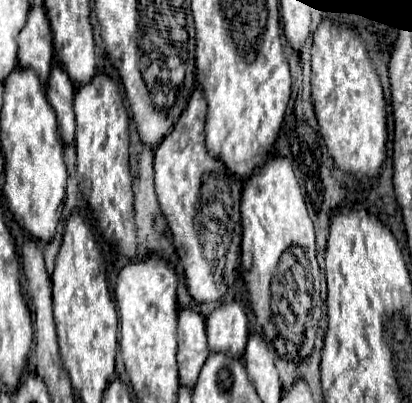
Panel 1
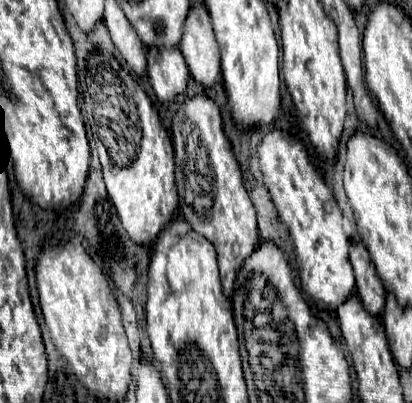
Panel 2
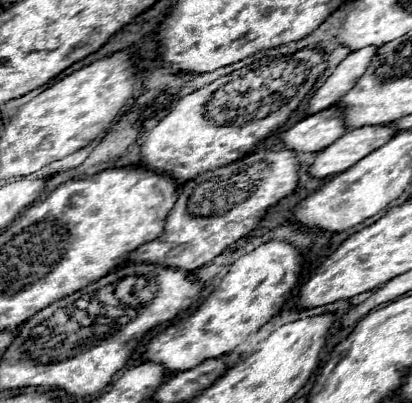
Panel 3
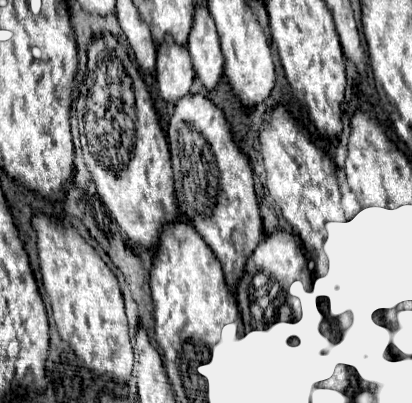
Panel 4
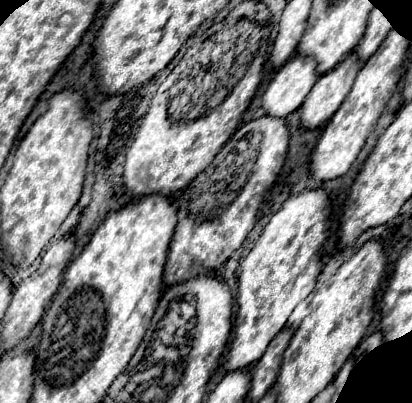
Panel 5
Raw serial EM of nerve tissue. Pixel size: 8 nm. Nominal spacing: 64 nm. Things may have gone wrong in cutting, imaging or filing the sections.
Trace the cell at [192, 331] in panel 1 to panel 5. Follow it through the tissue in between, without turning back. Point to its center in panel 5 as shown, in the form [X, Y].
[327, 96]

